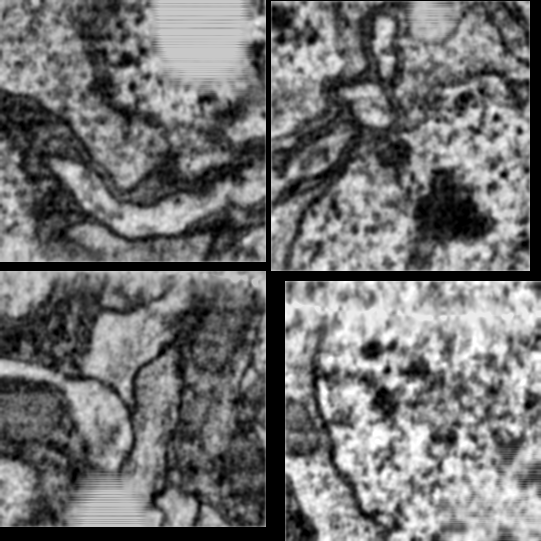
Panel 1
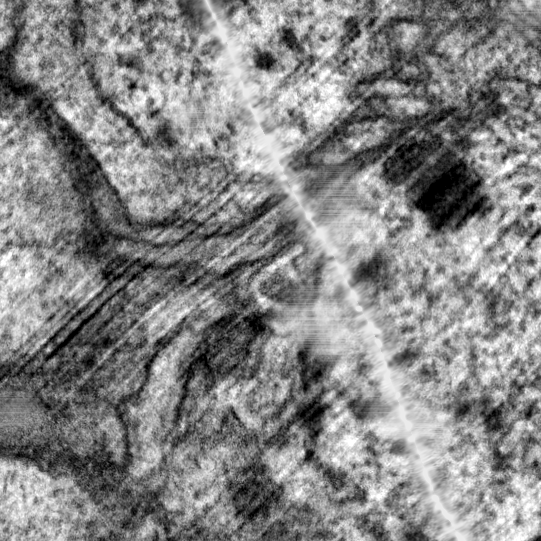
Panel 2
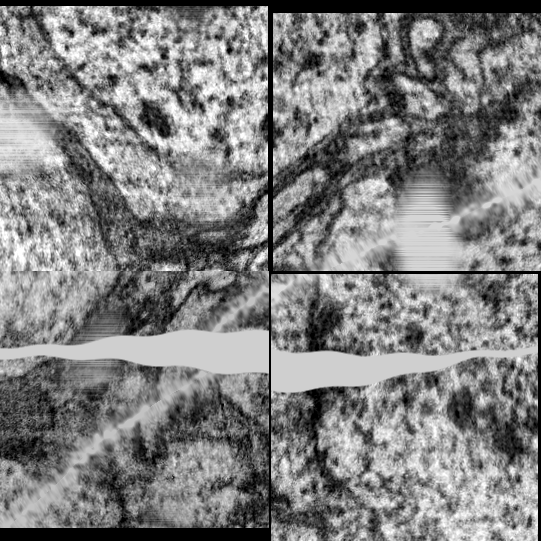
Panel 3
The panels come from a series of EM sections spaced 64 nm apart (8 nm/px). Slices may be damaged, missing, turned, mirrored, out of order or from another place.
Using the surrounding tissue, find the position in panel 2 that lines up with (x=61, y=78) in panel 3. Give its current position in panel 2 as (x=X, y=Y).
(x=88, y=88)

